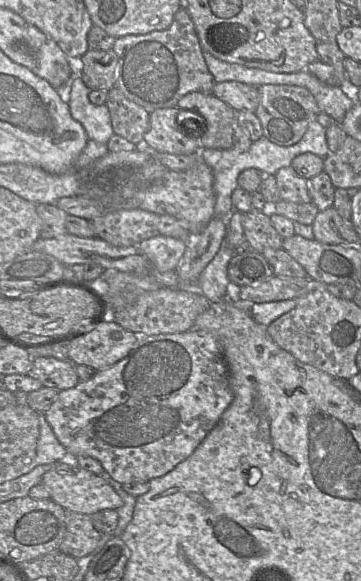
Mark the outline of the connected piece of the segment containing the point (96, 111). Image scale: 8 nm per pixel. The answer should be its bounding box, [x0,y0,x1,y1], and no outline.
[59,73,114,144]

